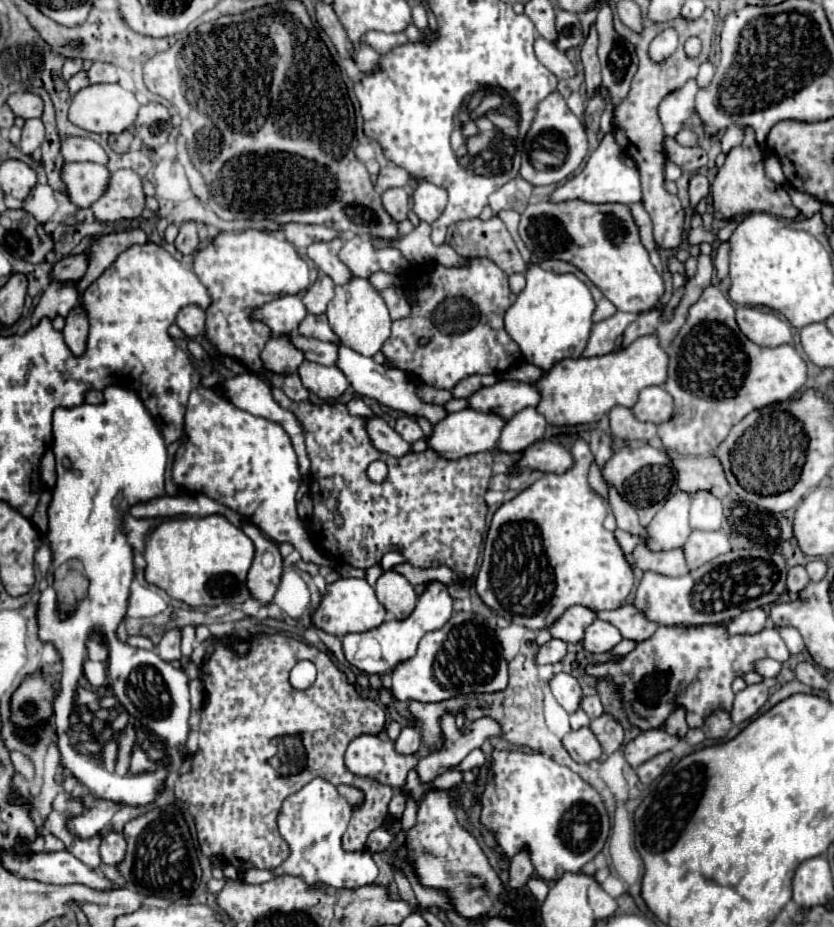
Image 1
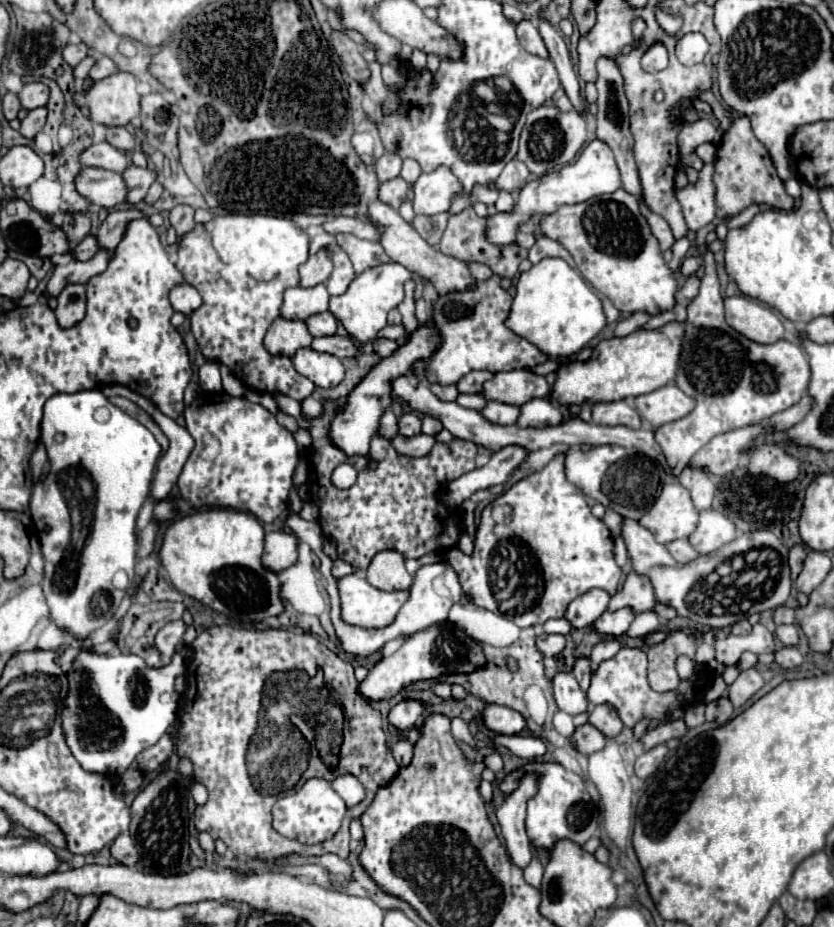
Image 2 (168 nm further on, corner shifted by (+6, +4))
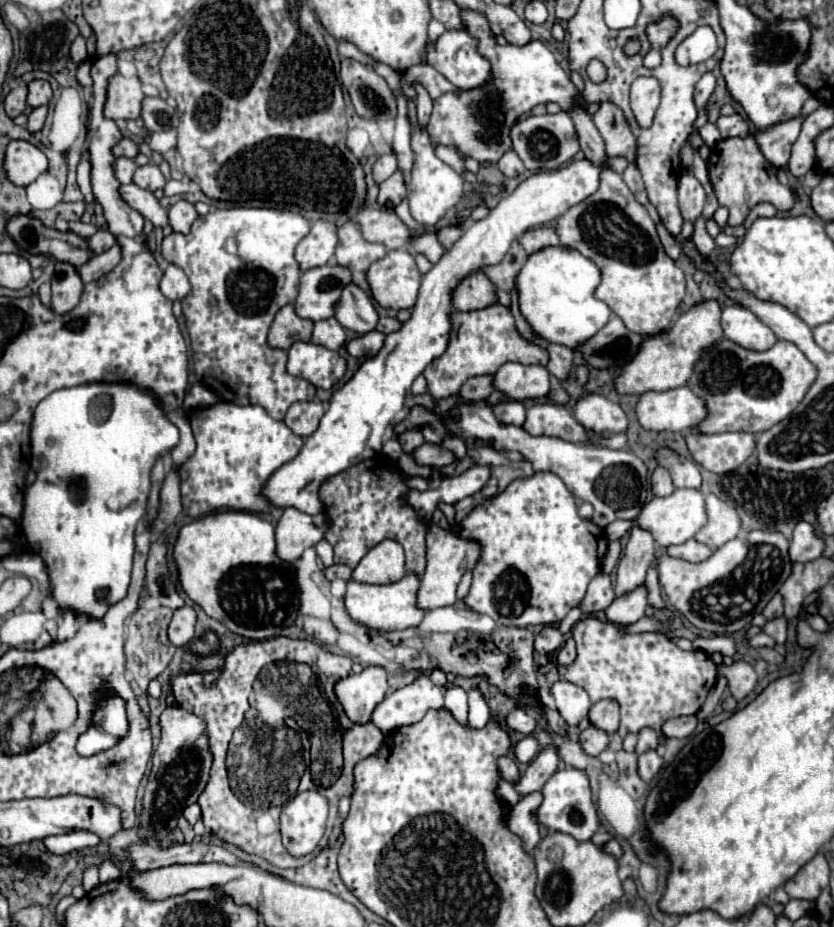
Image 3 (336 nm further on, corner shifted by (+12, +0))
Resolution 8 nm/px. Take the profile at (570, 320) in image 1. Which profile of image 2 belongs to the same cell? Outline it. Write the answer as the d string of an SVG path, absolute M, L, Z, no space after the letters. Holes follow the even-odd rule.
M549 257L521 273L505 325L547 357L569 357L581 351L607 323L599 295L563 259Z

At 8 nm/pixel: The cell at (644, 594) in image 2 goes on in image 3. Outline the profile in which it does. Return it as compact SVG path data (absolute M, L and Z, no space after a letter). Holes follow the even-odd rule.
M633 527L629 543L617 565L615 593L621 595L627 593L629 589L635 589L637 585L643 585L647 567L653 563L653 559L655 559L655 541L651 533L641 527Z

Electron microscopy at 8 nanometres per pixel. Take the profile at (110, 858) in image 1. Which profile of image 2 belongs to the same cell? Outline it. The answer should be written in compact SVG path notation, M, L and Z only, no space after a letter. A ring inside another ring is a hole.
M127 833L117 835L109 849L111 849L111 855L113 855L119 863L129 865L129 867L133 867L133 865L135 865L135 861L139 859L137 849L135 849L135 845L133 845L133 841L131 841L131 837L129 837Z

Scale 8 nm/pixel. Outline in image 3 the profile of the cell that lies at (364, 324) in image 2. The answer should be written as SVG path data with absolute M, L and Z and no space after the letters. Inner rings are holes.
M393 249L369 267L367 281L379 305L399 311L415 305L421 273L411 251Z

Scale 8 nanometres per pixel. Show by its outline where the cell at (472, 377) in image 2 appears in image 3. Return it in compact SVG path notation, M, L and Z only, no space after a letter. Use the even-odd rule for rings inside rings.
M479 375L479 377L471 377L459 391L459 395L465 401L485 401L493 391L493 375Z

